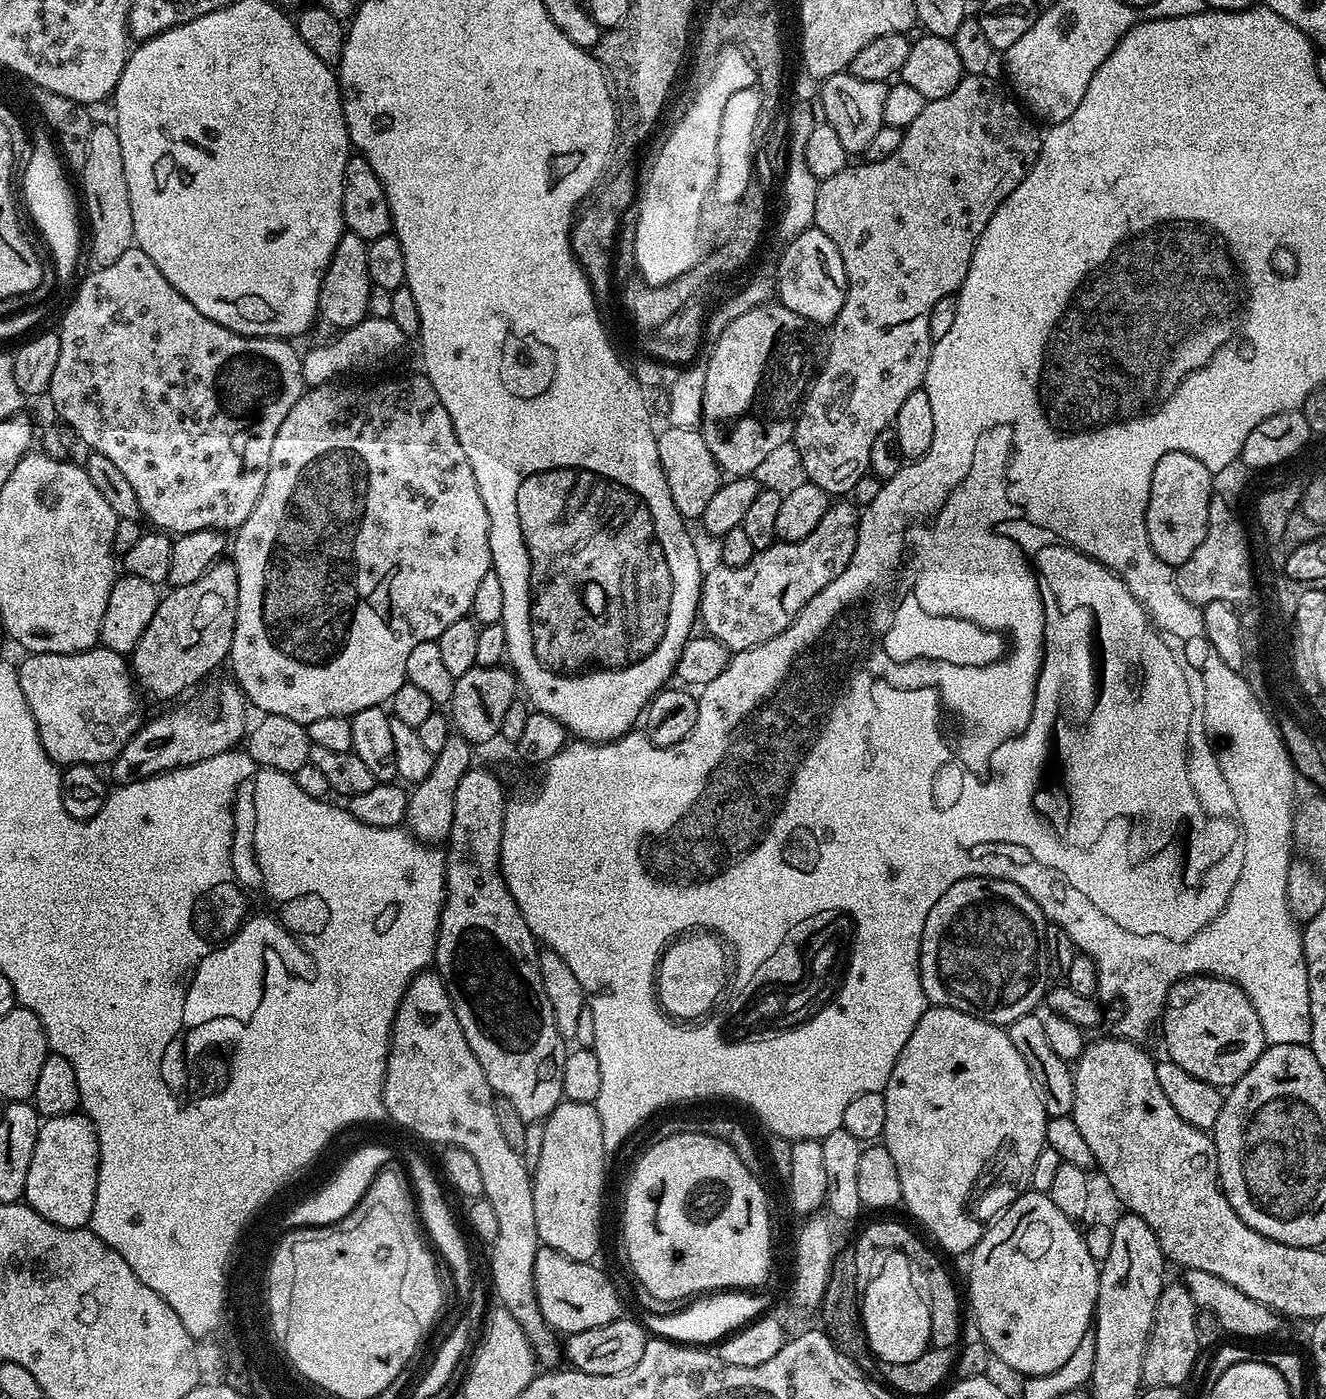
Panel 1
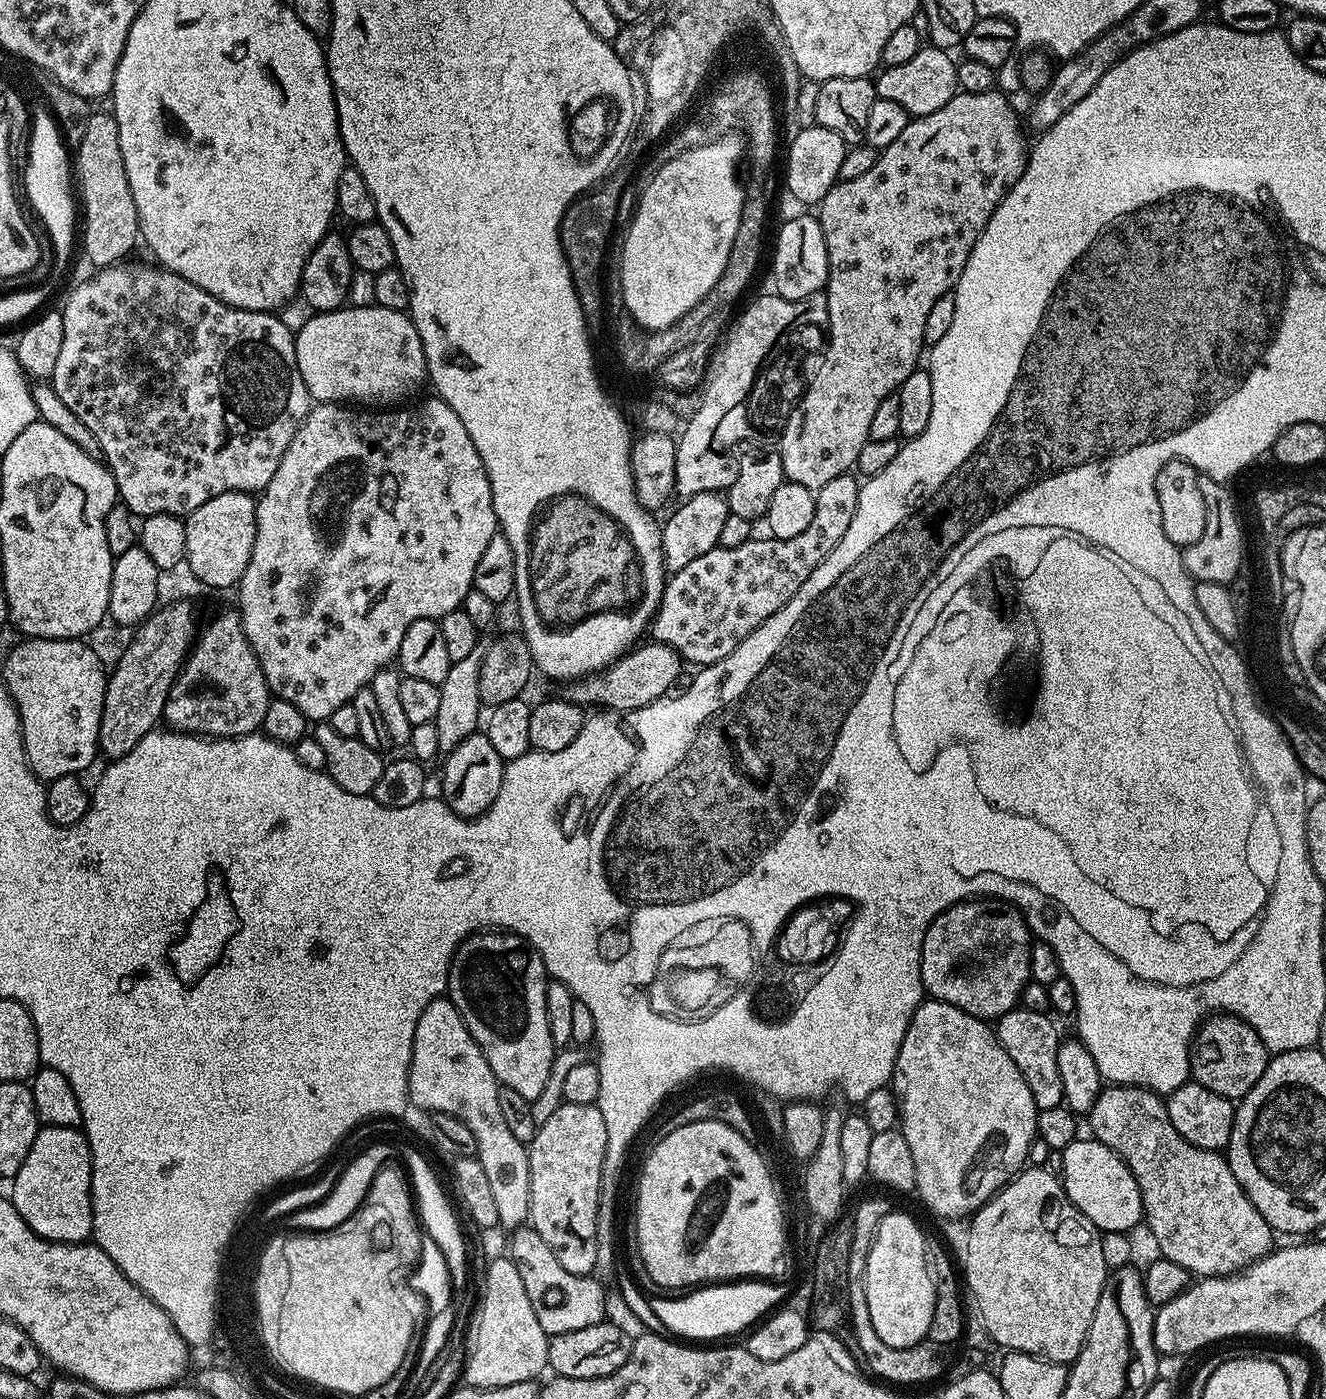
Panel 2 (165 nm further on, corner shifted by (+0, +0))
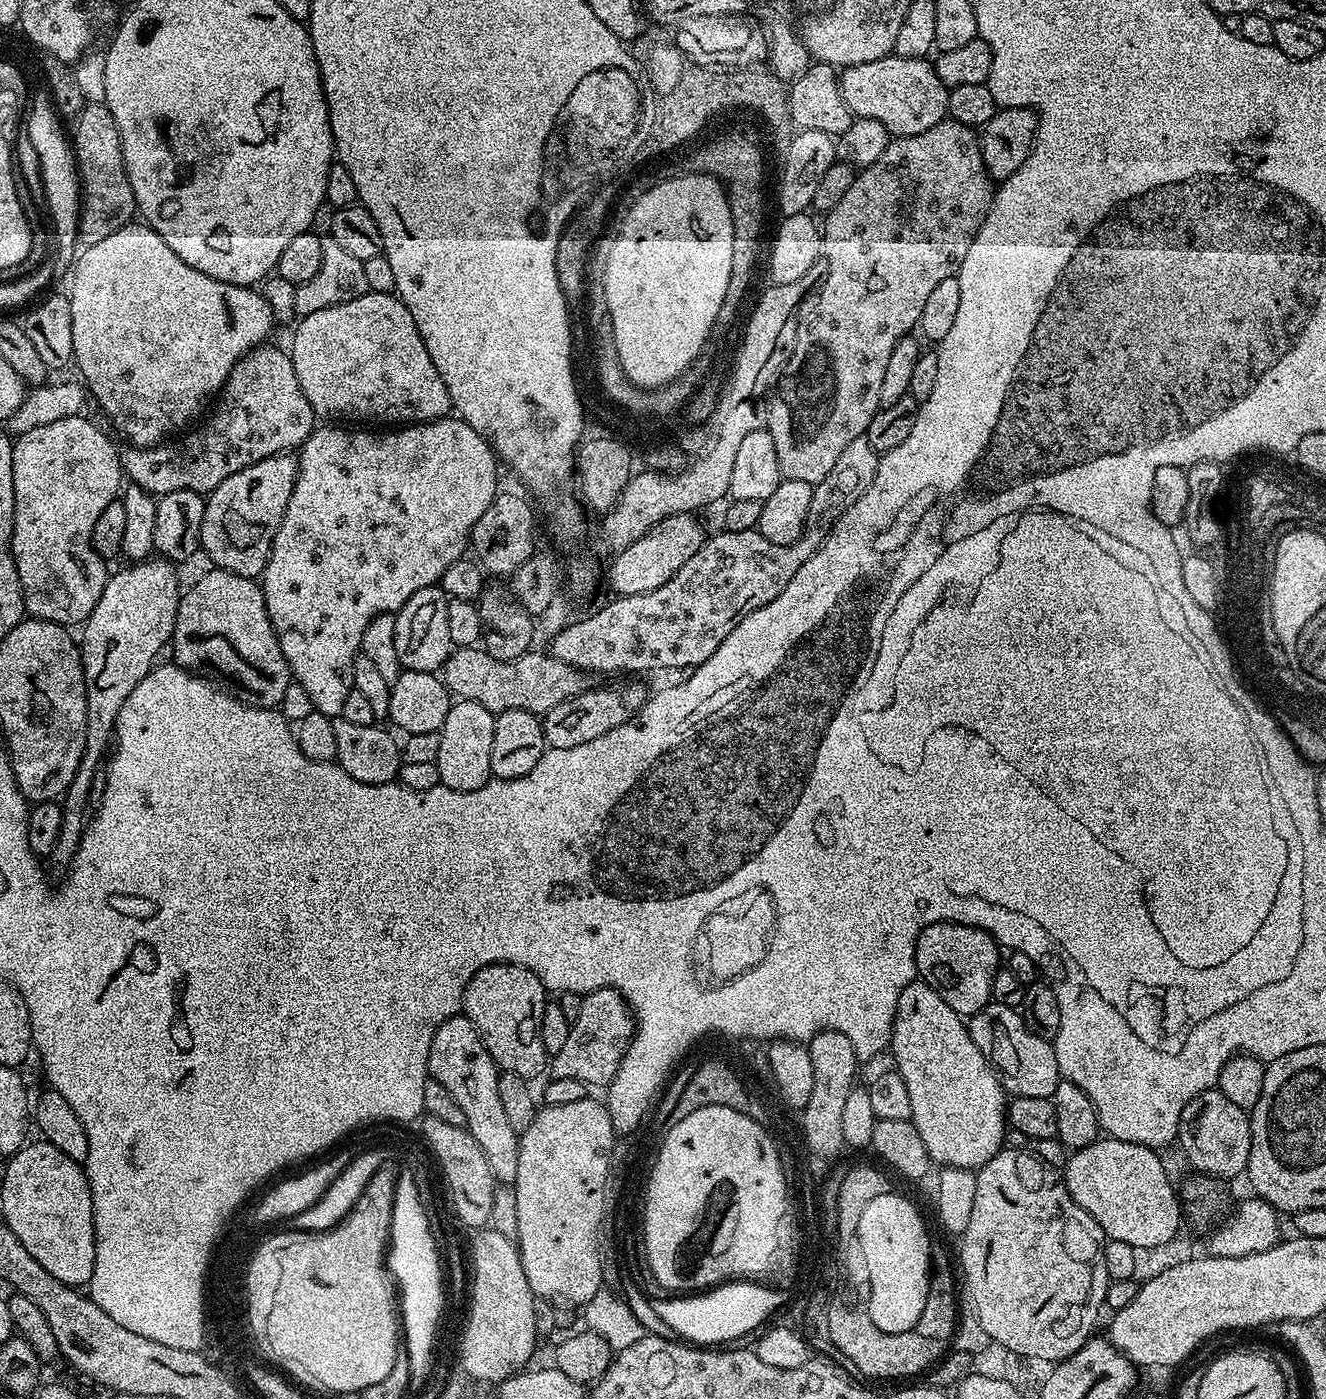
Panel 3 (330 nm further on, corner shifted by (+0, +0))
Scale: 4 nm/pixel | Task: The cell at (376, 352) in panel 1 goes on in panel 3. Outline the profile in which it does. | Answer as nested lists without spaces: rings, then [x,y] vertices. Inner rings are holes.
[[[368,291],[353,301],[301,316],[298,323],[290,355],[294,374],[298,374],[298,386],[302,386],[302,394],[306,394],[306,402],[310,402],[317,417],[324,419],[325,416],[328,422],[361,420],[364,426],[407,426],[442,420],[453,411],[446,382],[442,382],[442,374],[434,370],[426,342],[422,342],[422,334],[418,334],[410,310],[406,310],[399,296]]]

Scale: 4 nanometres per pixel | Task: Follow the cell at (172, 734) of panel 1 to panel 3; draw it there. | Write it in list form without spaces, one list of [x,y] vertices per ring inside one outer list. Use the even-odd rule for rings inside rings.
[[[217,567],[211,571],[198,577],[189,588],[187,585],[181,595],[170,641],[171,659],[187,672],[215,682],[244,704],[253,704],[255,708],[276,708],[282,702],[282,694],[286,694],[286,686],[294,681],[286,654],[282,654],[278,634],[268,617],[263,587],[250,576],[239,576]]]

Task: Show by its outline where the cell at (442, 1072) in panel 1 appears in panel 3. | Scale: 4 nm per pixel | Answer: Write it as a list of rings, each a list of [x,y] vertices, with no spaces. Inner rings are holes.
[[[451,1016],[442,1022],[442,1026],[438,1026],[434,1042],[430,1042],[428,1075],[446,1086],[450,1094],[454,1094],[454,1102],[458,1102],[458,1106],[462,1106],[462,1114],[466,1114],[467,1130],[474,1142],[482,1146],[482,1154],[486,1154],[490,1170],[501,1185],[511,1185],[518,1174],[520,1137],[511,1128],[502,1110],[502,1101],[498,1098],[500,1072],[490,1058],[478,1030],[468,1021],[467,1016]]]

